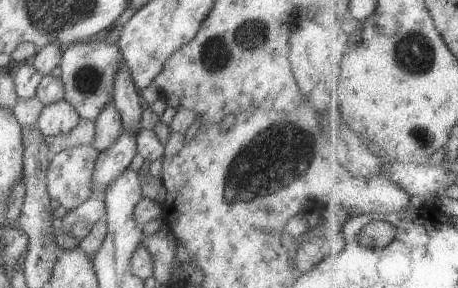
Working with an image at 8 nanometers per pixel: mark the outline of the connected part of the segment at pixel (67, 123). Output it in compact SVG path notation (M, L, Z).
M63 100L43 107L37 129L44 136L64 135L71 132L80 119L80 114L73 105Z

